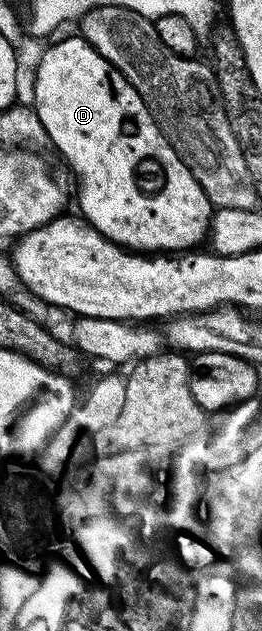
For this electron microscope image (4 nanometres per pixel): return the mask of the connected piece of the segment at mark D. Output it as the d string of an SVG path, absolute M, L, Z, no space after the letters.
M84 37L77 39L61 39L54 47L49 47L41 55L41 60L37 63L37 72L33 75L33 103L31 110L37 117L40 130L45 130L45 135L51 142L57 146L57 151L63 158L69 162L69 167L73 170L73 175L77 178L77 203L81 206L80 214L86 223L89 223L105 236L112 243L120 243L126 249L132 249L137 253L181 253L186 249L193 249L201 238L206 238L207 232L211 227L211 200L198 176L191 170L190 164L177 154L172 146L169 147L166 136L162 128L155 122L154 116L149 115L143 108L137 104L137 95L133 92L133 87L127 80L121 79L117 87L113 84L114 76L111 74L111 68L106 63L105 58L91 46Z

